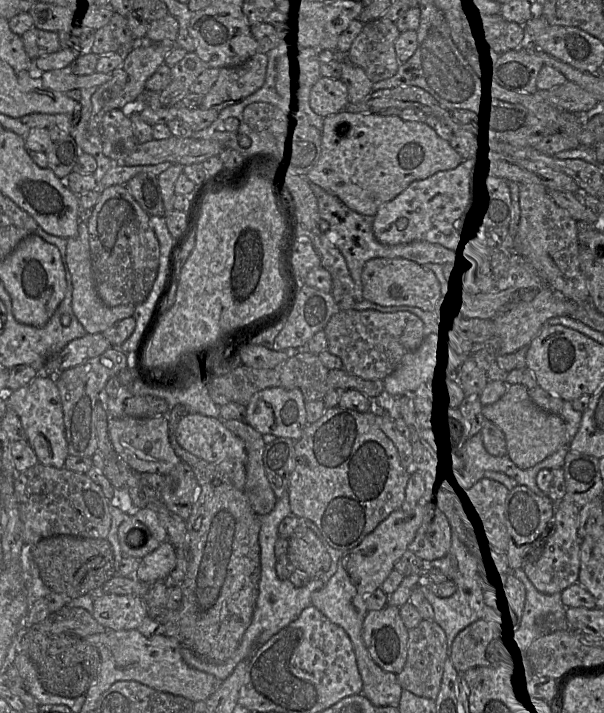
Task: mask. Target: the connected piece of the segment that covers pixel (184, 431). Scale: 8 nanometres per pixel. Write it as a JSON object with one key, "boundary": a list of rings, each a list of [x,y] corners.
{"boundary":[[[188,412],[177,424],[175,437],[183,449],[204,461],[218,463],[226,459],[234,459],[246,464],[247,453],[244,442],[229,431],[220,418]]]}

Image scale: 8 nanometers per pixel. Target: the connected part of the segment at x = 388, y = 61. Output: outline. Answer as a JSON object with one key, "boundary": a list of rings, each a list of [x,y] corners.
{"boundary":[[[390,20],[364,24],[344,55],[346,61],[363,69],[373,83],[392,77],[401,64],[394,47],[400,33]]]}

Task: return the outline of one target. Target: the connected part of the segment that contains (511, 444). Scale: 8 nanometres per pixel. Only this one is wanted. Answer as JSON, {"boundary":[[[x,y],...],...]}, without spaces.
{"boundary":[[[510,384],[506,393],[495,403],[483,406],[485,418],[500,427],[507,440],[507,455],[520,468],[528,469],[543,461],[563,445],[567,445],[566,425],[561,415],[540,409],[530,398],[528,390],[521,384]]]}

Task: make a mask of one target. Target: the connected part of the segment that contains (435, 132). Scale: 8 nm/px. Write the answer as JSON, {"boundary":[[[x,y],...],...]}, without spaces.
{"boundary":[[[347,108],[336,113],[332,113],[322,117],[322,140],[320,153],[313,163],[313,165],[306,171],[307,178],[311,183],[311,188],[316,196],[318,210],[321,219],[324,222],[324,232],[328,240],[334,244],[342,253],[348,266],[350,275],[354,282],[354,299],[356,302],[360,302],[364,299],[363,297],[363,286],[361,280],[361,274],[364,264],[373,258],[405,258],[411,261],[416,261],[420,265],[425,265],[428,259],[423,259],[423,252],[421,252],[421,243],[416,241],[409,244],[398,244],[398,245],[385,245],[380,243],[374,236],[373,233],[373,220],[378,208],[394,199],[397,195],[403,192],[411,183],[415,181],[421,181],[428,179],[437,172],[452,170],[461,163],[461,156],[451,147],[448,142],[447,136],[443,134],[438,128],[435,128],[431,124],[419,121],[407,121],[402,119],[399,115],[386,116],[381,113],[372,112],[353,112]]]}

